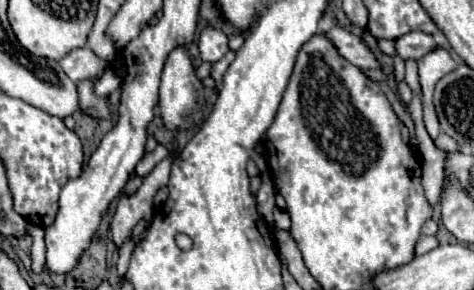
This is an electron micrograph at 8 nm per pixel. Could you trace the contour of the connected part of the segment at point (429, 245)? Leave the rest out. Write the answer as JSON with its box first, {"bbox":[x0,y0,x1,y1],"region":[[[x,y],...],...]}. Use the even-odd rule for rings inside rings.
{"bbox":[416,236,440,256],"region":[[[422,236],[420,242],[418,242],[418,246],[416,246],[416,254],[418,254],[418,256],[420,256],[420,254],[426,254],[426,252],[434,250],[438,244],[440,244],[440,242],[438,242],[436,236]]]}

